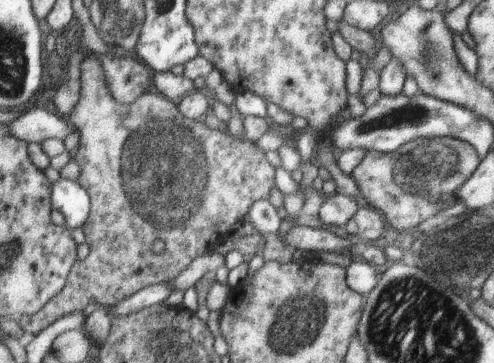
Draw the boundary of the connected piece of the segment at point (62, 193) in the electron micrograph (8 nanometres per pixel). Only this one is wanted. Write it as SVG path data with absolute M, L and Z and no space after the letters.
M60 178L52 184L52 208L61 212L66 227L72 231L82 228L89 218L91 199L86 188L77 181Z

